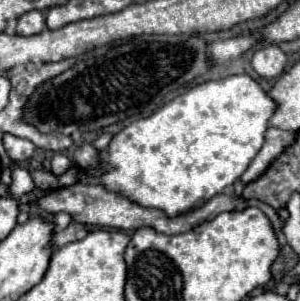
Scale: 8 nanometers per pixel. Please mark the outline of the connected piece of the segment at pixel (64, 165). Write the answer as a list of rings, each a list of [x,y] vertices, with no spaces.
[[[56,153],[54,157],[52,157],[52,173],[54,175],[62,175],[64,171],[68,171],[70,169],[70,159],[64,155],[64,153]]]

